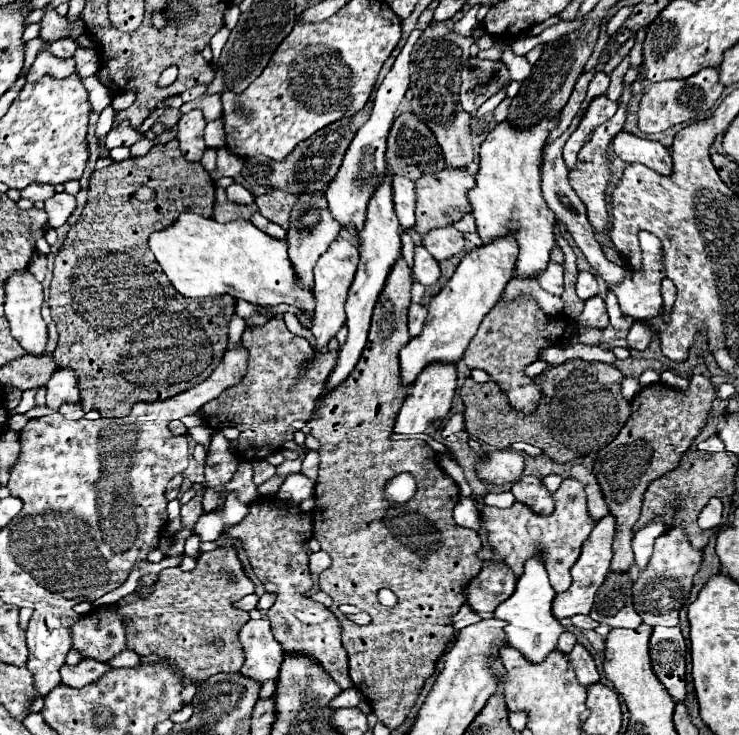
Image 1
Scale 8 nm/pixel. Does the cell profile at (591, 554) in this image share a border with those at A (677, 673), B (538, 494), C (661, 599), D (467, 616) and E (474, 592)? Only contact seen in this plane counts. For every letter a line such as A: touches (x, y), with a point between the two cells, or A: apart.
A: apart
B: apart
C: apart
D: apart
E: apart

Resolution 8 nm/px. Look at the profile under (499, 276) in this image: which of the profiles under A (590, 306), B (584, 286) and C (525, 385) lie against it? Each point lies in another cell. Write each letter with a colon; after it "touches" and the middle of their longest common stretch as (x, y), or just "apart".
A: apart
B: apart
C: touches (479, 326)

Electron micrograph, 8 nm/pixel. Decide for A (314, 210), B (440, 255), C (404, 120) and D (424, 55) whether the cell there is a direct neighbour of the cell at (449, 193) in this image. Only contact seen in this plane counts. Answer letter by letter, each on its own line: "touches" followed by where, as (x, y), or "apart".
A: apart
B: touches (437, 228)
C: touches (430, 173)
D: touches (454, 169)

